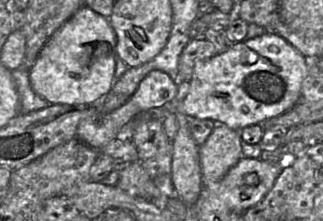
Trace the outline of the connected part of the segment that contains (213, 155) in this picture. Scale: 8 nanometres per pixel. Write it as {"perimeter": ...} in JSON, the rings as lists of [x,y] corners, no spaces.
{"perimeter":[[[215,122],[215,127],[206,141],[199,145],[202,187],[222,179],[244,157],[239,131],[222,122]]]}

